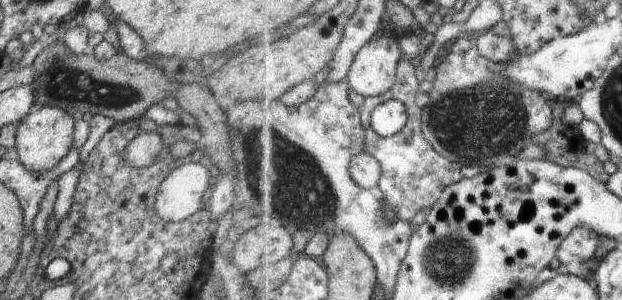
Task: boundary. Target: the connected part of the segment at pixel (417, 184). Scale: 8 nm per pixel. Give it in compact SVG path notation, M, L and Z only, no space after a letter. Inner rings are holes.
M405 58L398 70L396 87L393 87L393 90L386 95L367 98L360 108L362 123L366 130L365 151L372 154L382 164L384 173L380 180L379 189L383 192L383 200L387 201L391 205L391 209L395 211L398 222L403 220L411 222L421 209L432 209L438 204L447 187L464 179L463 171L461 171L464 166L439 154L426 139L424 122L422 121L424 109L417 105L421 83L417 79L415 65L411 63L410 58ZM390 100L400 100L406 103L410 116L409 124L398 135L382 137L373 128L372 116L377 107Z

